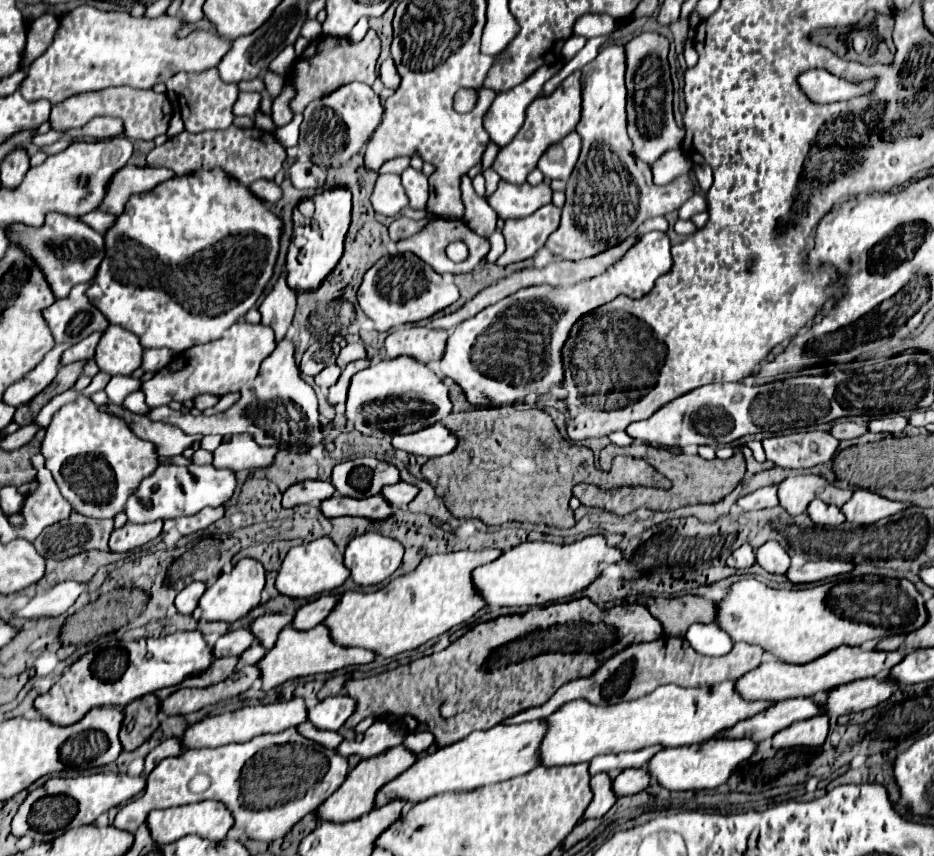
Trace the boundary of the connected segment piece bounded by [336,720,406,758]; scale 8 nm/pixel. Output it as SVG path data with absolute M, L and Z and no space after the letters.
M376 720L364 734L364 742L348 742L342 740L340 748L336 748L336 752L340 752L342 756L350 756L350 754L360 754L362 758L372 758L392 746L398 746L406 736L406 730L392 730L390 724L386 720Z

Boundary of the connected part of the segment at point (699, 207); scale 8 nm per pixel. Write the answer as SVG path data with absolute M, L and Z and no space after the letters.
M696 192L689 198L679 209L679 218L683 220L691 219L695 214L703 212L707 209L707 202L705 196Z

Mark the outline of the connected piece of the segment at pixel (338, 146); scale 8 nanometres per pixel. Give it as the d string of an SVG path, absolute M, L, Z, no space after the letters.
M352 82L336 92L308 104L304 110L304 122L300 126L300 152L318 166L330 166L332 162L346 162L362 150L374 130L384 120L384 106L374 90L362 82Z

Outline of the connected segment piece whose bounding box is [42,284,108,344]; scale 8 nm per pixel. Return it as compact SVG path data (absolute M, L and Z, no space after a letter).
M78 284L72 292L48 306L42 316L56 340L56 344L80 342L92 332L104 332L108 320L88 302L86 298L88 284Z

